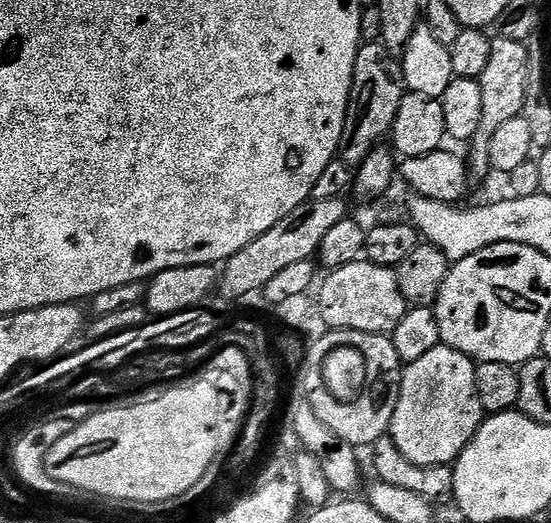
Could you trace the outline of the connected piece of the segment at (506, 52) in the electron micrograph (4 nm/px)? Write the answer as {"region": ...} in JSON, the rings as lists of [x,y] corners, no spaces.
{"region":[[[501,35],[492,37],[491,58],[487,58],[487,70],[479,78],[483,90],[483,118],[479,118],[479,130],[475,130],[473,139],[468,141],[469,153],[467,167],[474,181],[481,180],[491,172],[491,138],[511,118],[522,115],[527,98],[529,73],[529,44],[524,40],[507,38]]]}

